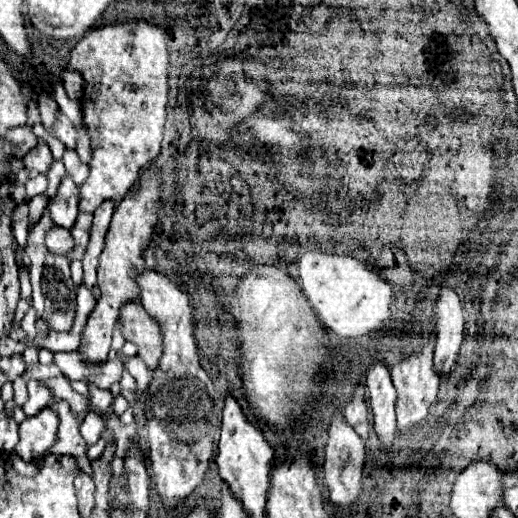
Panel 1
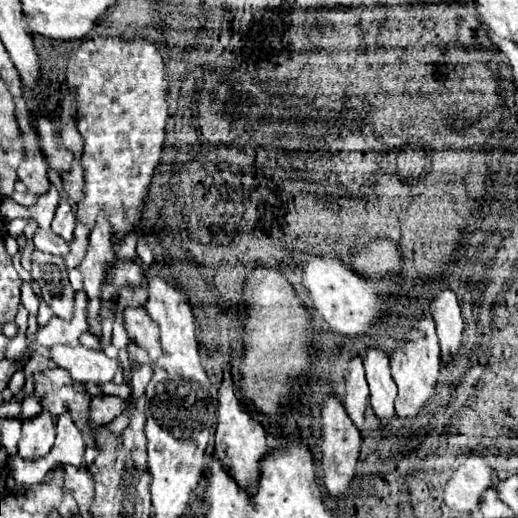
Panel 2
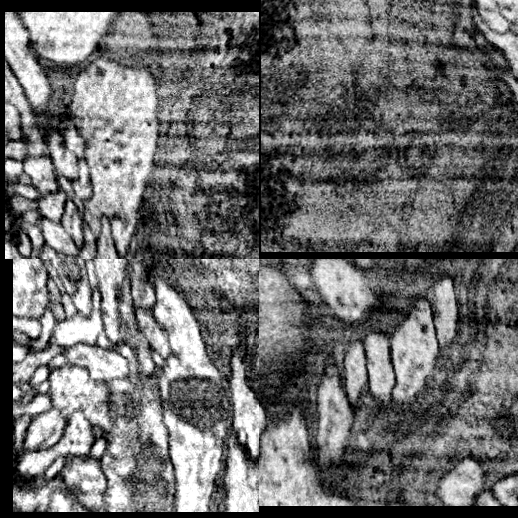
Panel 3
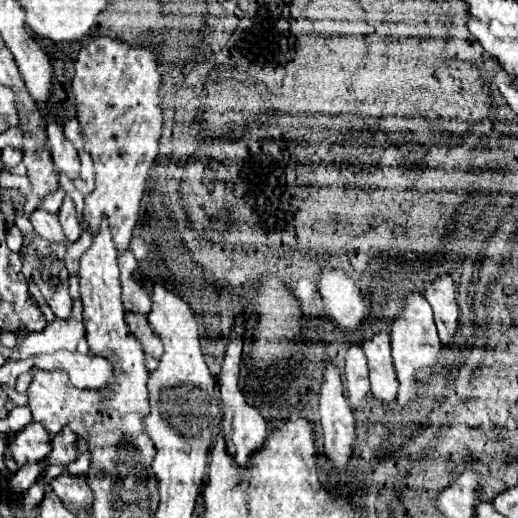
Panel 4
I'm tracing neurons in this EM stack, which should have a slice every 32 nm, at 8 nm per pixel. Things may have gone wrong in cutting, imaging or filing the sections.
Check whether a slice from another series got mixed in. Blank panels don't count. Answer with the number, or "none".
none

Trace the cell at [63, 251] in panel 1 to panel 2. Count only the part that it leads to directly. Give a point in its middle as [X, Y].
[47, 242]

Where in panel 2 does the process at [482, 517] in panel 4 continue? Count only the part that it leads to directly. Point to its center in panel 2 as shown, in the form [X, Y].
[494, 508]

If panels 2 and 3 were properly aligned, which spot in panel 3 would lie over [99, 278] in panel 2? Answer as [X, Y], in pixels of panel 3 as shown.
[111, 270]

